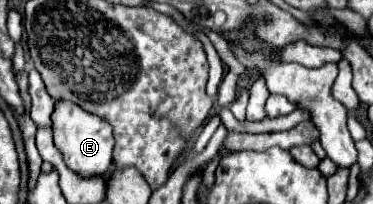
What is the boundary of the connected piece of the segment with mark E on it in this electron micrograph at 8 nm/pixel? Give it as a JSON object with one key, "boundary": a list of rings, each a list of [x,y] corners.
{"boundary":[[[56,101],[52,121],[54,121],[54,143],[60,149],[64,163],[74,173],[78,173],[80,177],[102,177],[108,173],[112,165],[112,147],[114,147],[110,123],[68,101]]]}

